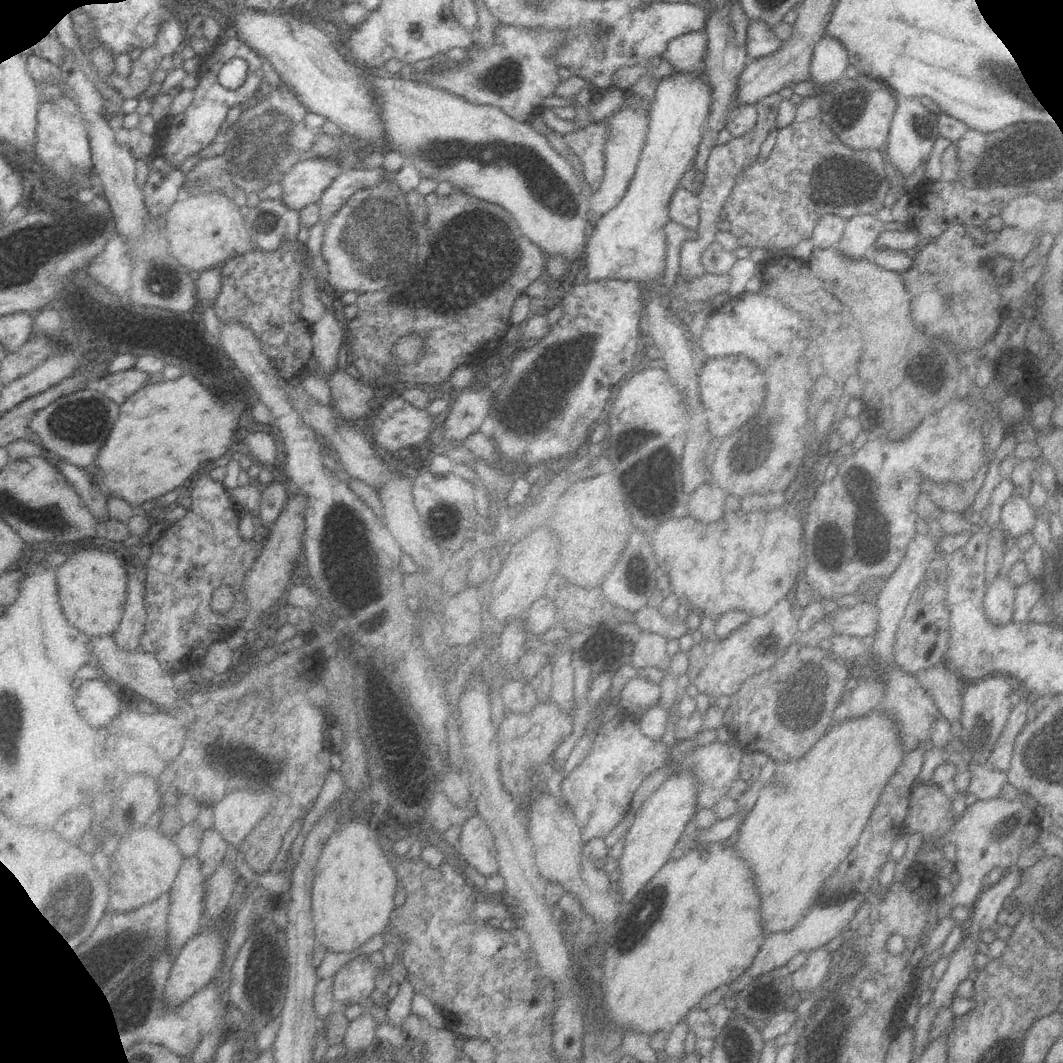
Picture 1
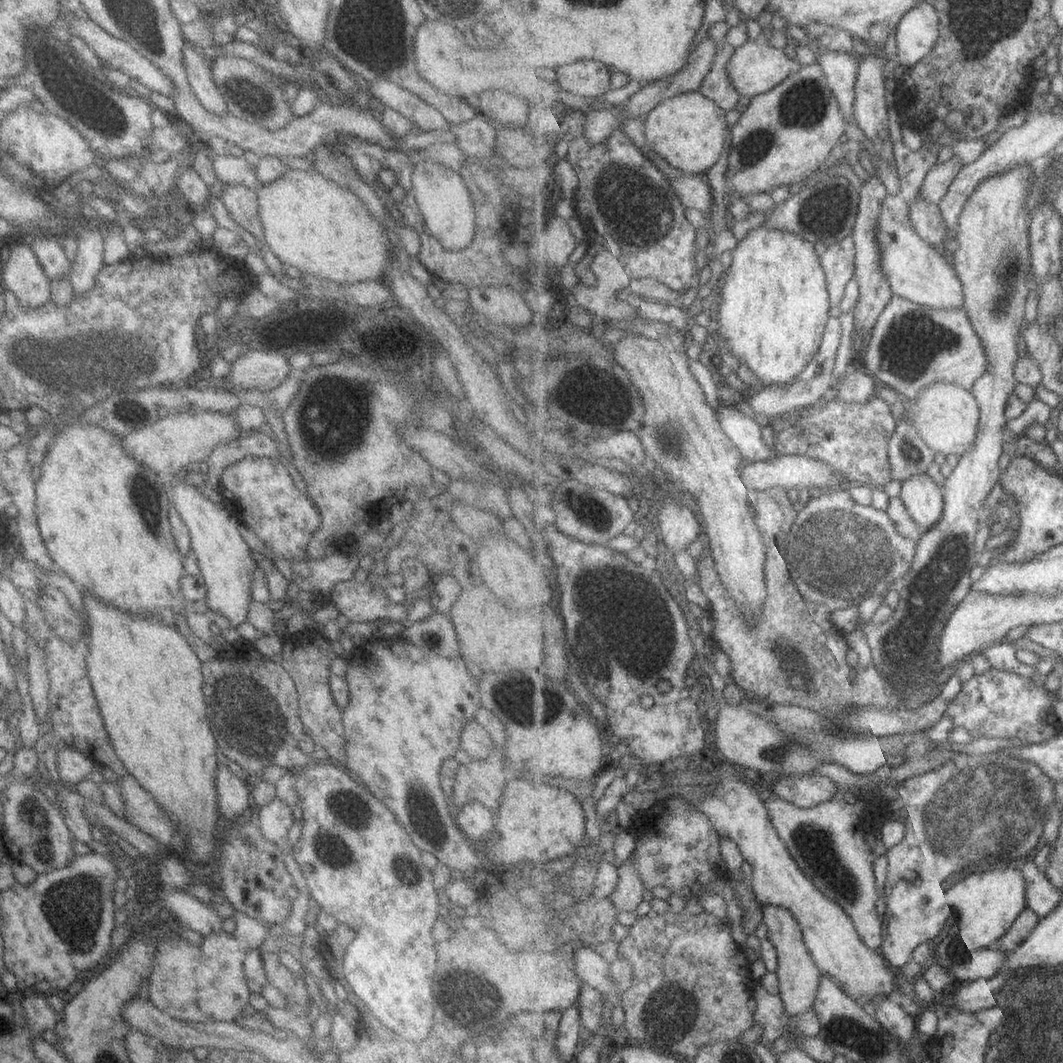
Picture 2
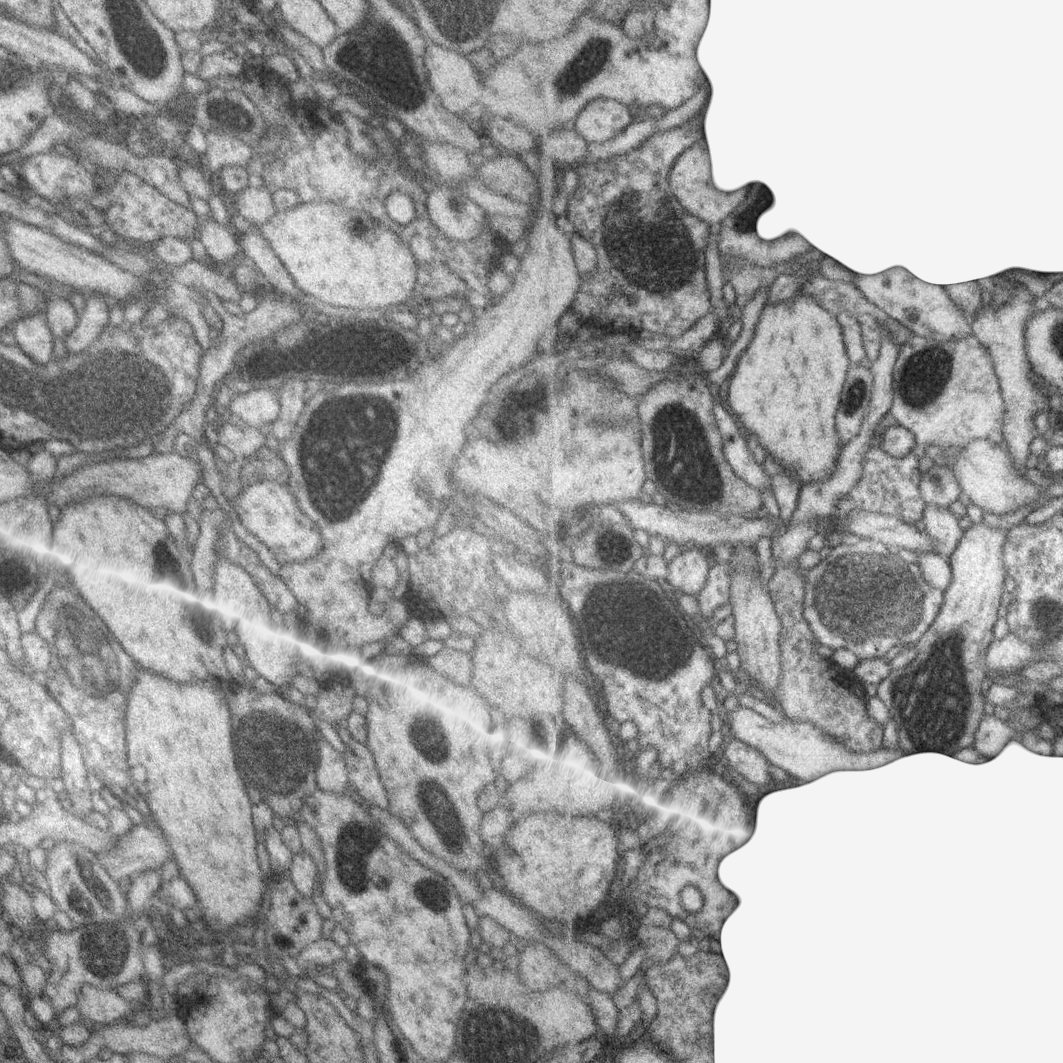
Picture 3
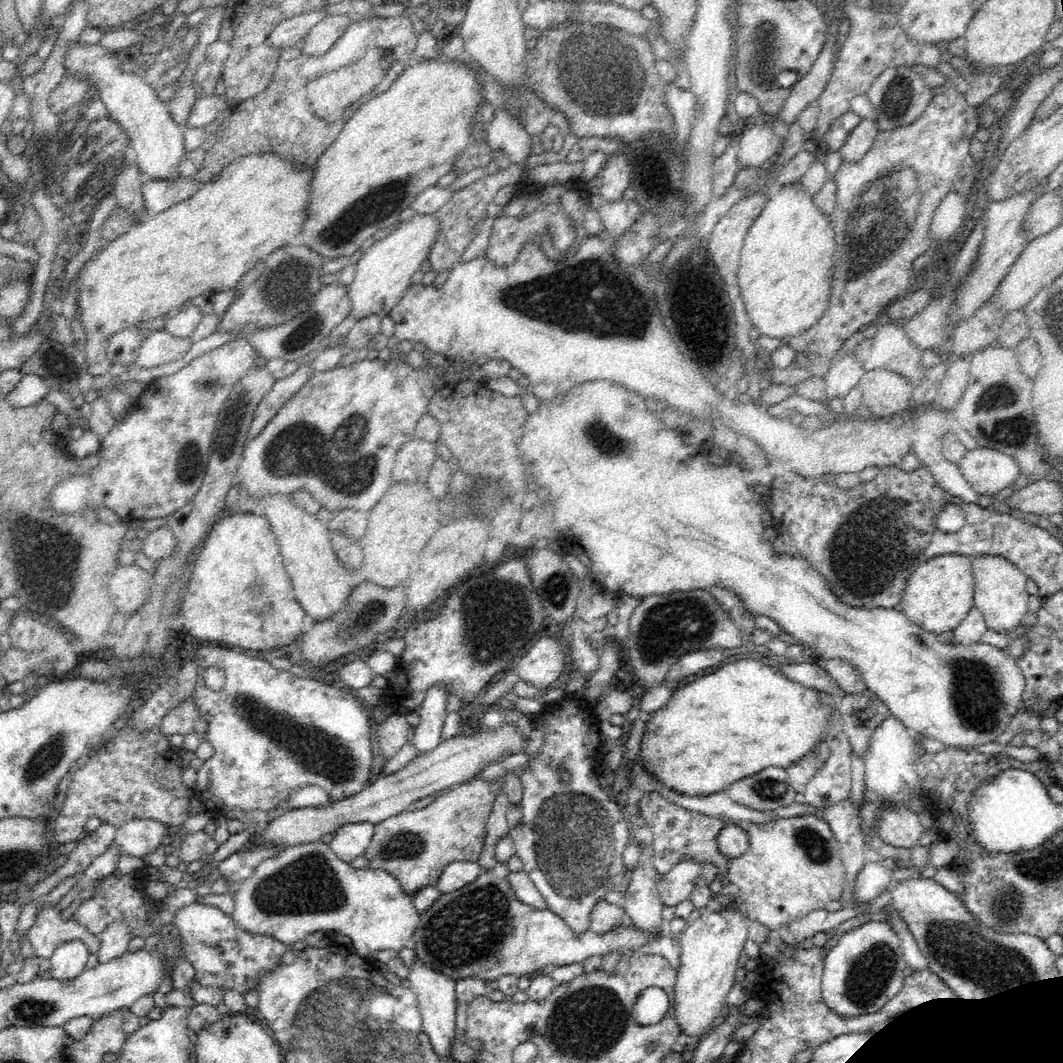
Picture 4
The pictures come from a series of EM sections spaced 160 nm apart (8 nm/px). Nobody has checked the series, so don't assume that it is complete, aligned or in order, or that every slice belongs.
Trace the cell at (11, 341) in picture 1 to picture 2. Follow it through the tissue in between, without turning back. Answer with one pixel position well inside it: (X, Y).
(1046, 132)

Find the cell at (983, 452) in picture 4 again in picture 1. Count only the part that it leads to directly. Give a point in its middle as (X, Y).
(98, 699)

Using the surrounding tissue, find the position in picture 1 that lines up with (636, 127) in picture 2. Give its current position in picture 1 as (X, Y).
(113, 633)

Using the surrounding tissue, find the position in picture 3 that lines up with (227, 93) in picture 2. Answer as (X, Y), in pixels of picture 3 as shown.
(234, 122)

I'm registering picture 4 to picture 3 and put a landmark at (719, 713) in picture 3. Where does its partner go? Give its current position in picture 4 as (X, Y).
(429, 727)

